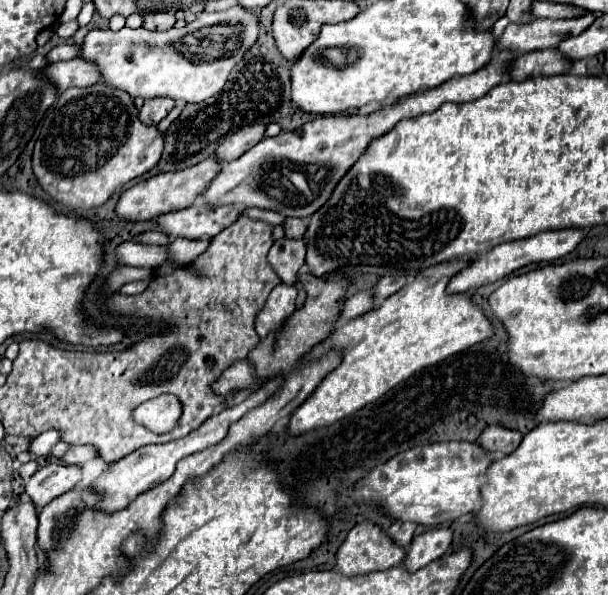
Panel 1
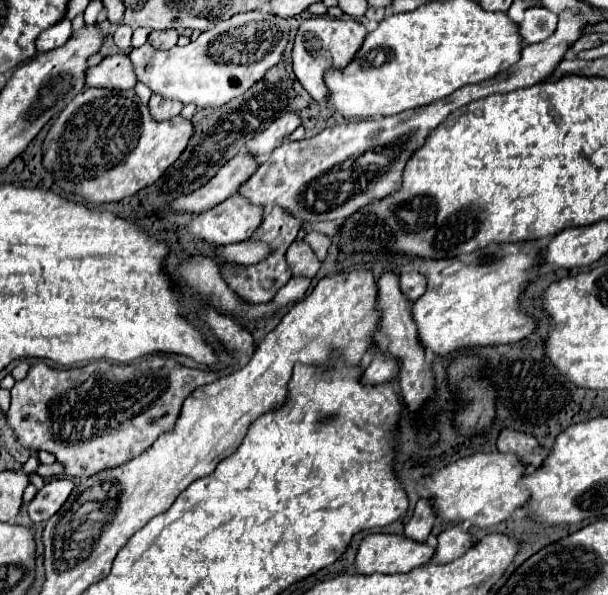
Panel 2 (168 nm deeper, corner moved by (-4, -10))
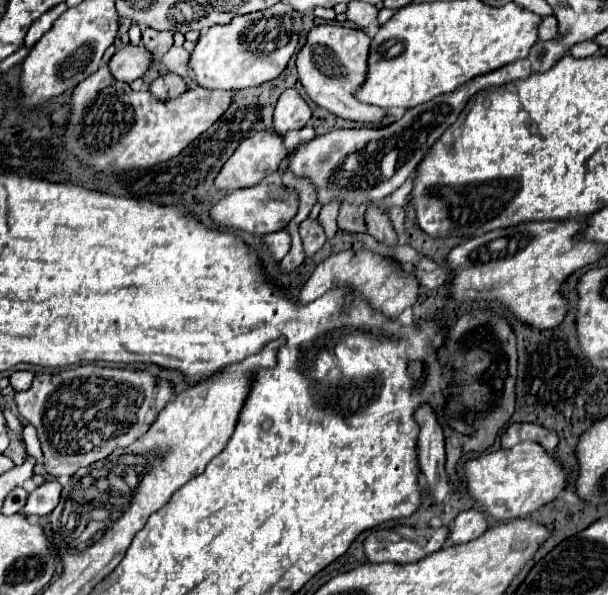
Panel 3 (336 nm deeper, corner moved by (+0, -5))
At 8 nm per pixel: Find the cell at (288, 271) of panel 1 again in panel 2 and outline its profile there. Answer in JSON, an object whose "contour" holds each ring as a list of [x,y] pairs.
{"contour":[[[297,239],[287,249],[287,265],[289,265],[293,277],[309,277],[309,279],[313,279],[321,263],[315,257],[315,253],[311,251],[311,247],[303,239]]]}

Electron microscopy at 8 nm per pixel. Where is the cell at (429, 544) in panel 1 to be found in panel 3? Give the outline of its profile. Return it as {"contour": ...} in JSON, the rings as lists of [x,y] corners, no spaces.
{"contour":[[[467,510],[461,512],[451,526],[451,534],[449,534],[449,544],[463,544],[469,540],[479,538],[485,530],[489,528],[487,524],[487,516],[481,510]]]}

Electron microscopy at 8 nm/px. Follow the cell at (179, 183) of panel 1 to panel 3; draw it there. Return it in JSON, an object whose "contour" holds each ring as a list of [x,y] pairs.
{"contour":[[[265,130],[261,134],[255,134],[247,140],[241,142],[241,146],[233,152],[233,156],[225,162],[219,178],[217,178],[217,188],[221,190],[237,190],[237,188],[247,188],[247,186],[255,186],[259,182],[265,180],[265,176],[269,176],[271,172],[275,172],[281,164],[281,160],[289,158],[293,154],[293,148],[287,148],[283,144],[283,136],[275,134],[271,130]]]}

